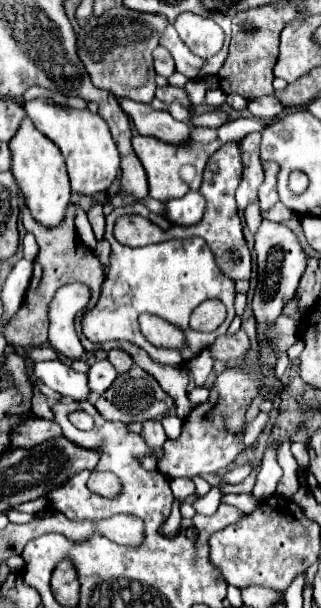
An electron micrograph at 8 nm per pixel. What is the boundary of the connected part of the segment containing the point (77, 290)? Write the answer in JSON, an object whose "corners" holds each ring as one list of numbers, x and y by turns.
{"corners":[[80,282,59,288,48,306,48,344,64,358,80,360,84,348,74,328,74,318,87,307,91,297,88,286]]}

